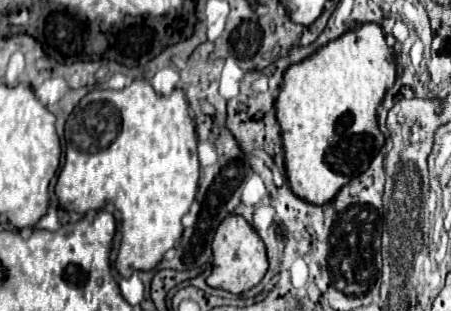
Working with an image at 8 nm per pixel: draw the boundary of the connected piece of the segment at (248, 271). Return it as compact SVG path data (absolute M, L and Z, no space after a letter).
M229 215L217 229L213 239L213 273L207 279L209 287L225 289L235 295L259 285L267 273L267 251L257 231L241 215Z

